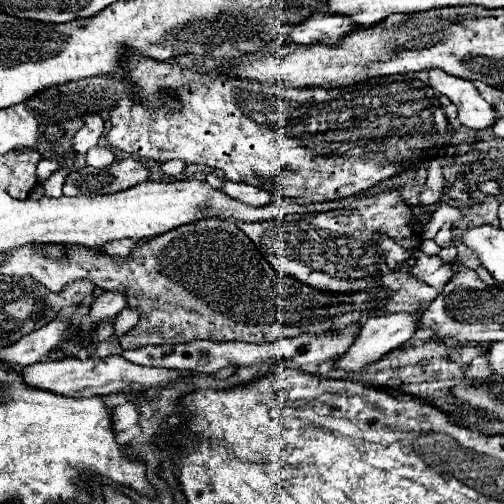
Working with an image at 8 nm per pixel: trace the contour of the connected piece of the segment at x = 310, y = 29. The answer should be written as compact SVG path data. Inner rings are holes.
M317 12L309 20L293 28L291 42L305 44L305 46L313 42L331 46L331 44L339 44L339 40L347 36L347 32L353 32L357 28L359 24L347 20L345 16L335 16L333 12Z

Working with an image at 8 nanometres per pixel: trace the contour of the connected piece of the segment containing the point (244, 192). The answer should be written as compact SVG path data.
M225 180L223 192L233 196L235 200L241 200L241 202L253 204L253 206L263 206L263 204L271 202L271 198L275 196L275 192L271 192L269 188L255 186L249 182L231 182L231 180Z

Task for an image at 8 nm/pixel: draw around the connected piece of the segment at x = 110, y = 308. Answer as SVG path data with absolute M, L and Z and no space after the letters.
M103 292L101 296L95 298L91 312L89 312L89 320L93 326L97 326L101 320L105 318L115 318L123 308L125 308L127 300L123 296L123 292Z

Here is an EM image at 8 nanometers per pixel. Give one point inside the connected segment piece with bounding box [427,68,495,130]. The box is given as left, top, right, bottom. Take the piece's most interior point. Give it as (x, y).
(475, 113)

